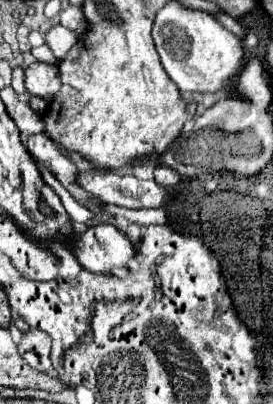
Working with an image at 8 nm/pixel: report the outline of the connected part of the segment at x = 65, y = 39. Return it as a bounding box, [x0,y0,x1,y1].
[46,25,78,59]

